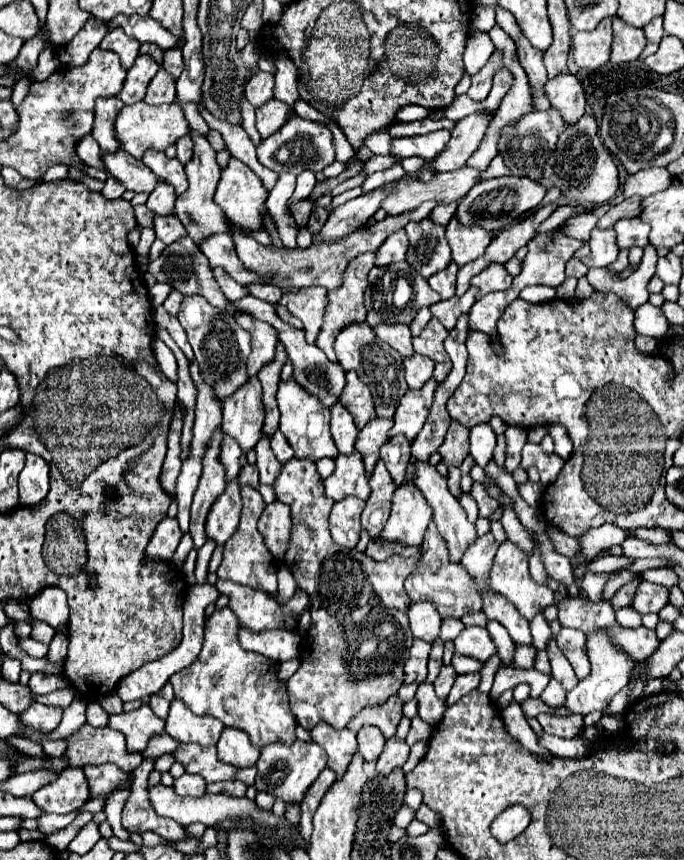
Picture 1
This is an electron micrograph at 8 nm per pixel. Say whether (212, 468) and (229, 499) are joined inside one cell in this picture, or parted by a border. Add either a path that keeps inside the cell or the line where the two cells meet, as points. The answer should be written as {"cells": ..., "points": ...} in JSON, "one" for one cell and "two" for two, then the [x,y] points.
{"cells":"two","points":[[208,538],[206,534],[206,520],[209,509],[219,498],[219,495],[225,491],[227,482]]}

